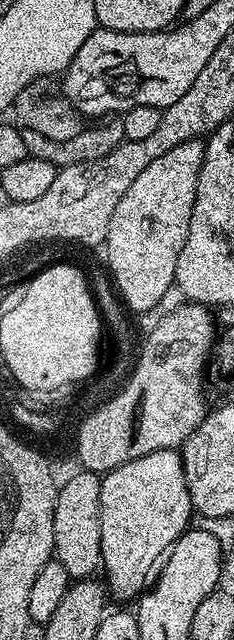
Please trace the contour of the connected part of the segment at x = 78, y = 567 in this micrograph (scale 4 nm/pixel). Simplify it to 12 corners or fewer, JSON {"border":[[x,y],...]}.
{"border":[[101,474],[56,491],[54,559],[69,578],[102,565]]}

